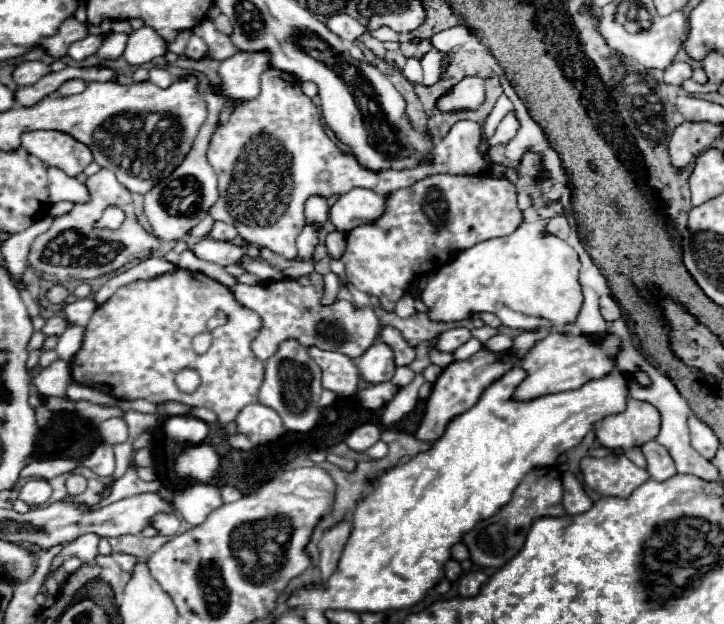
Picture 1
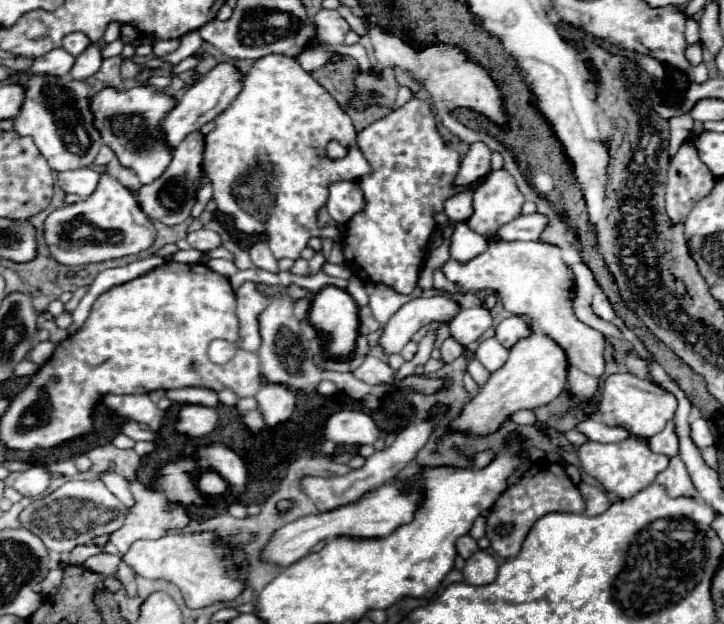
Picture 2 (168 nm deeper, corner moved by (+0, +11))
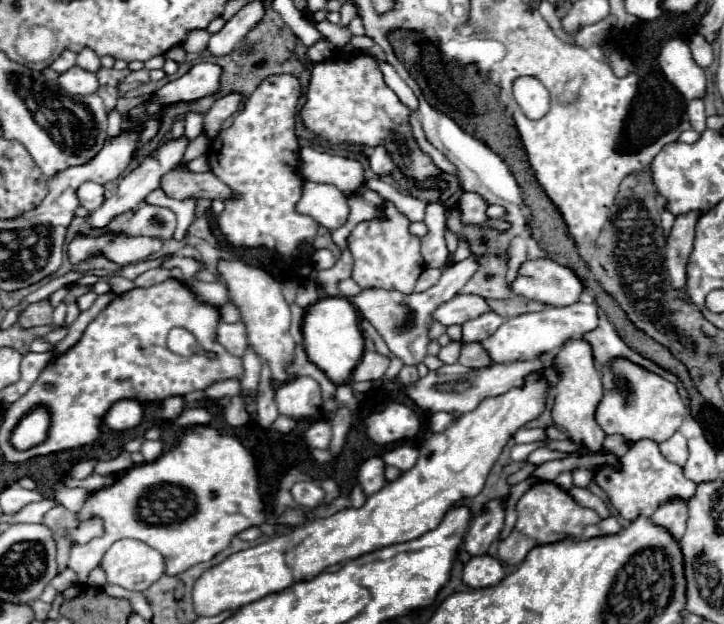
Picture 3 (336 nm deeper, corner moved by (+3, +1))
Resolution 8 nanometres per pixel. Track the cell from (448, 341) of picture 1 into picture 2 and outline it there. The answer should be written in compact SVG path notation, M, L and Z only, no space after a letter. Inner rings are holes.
M473 307L457 313L457 317L449 323L449 333L457 343L469 345L477 341L489 327L491 327L489 311L485 307Z

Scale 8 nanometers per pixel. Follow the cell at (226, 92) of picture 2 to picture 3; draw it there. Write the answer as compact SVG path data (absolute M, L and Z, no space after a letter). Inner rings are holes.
M186 137L170 141L170 143L162 145L162 147L158 147L148 159L144 159L140 167L136 167L136 169L130 171L126 177L122 177L120 183L118 183L116 193L114 193L110 199L106 199L104 205L102 205L98 211L90 213L90 217L88 217L90 227L92 227L92 229L104 229L116 215L122 215L122 213L126 213L126 211L136 209L136 207L146 199L146 195L148 195L150 191L154 191L154 189L160 187L162 175L166 175L168 171L172 171L172 169L182 161L182 155L184 155L184 151L186 151L186 145L188 145Z

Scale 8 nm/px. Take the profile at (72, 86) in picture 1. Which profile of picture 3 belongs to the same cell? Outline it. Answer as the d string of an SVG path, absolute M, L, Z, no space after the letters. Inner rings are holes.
M86 47L86 49L82 49L78 53L78 65L84 67L84 69L88 69L88 71L92 71L92 73L96 73L100 69L100 57Z

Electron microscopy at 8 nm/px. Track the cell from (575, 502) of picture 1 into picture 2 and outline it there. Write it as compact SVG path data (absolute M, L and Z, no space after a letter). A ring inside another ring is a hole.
M579 481L577 489L585 501L585 515L599 515L609 507L609 499L601 489L587 485L585 481Z

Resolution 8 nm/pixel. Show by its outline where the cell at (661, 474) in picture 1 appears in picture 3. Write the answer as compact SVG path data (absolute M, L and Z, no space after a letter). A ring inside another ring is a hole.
M672 501L658 507L658 511L652 515L650 521L658 527L666 527L666 531L670 531L670 535L674 535L674 539L680 541L686 529L686 519L688 519L686 503Z

